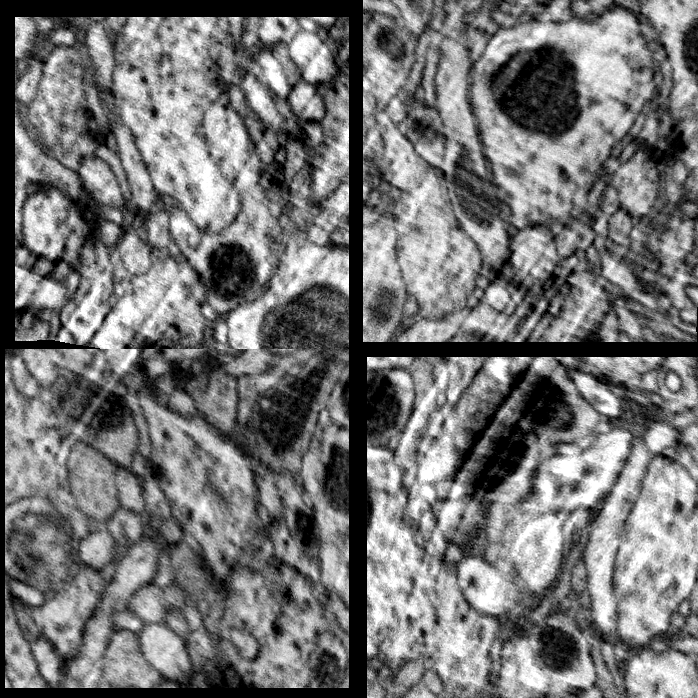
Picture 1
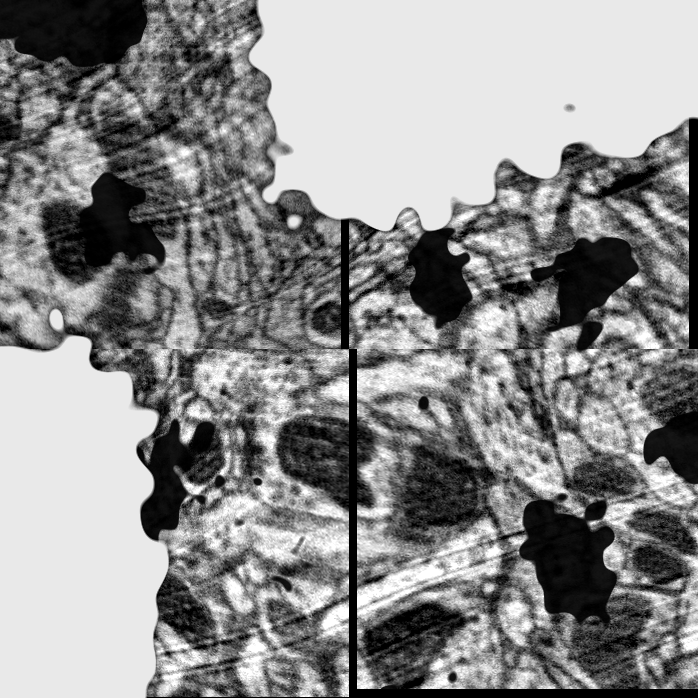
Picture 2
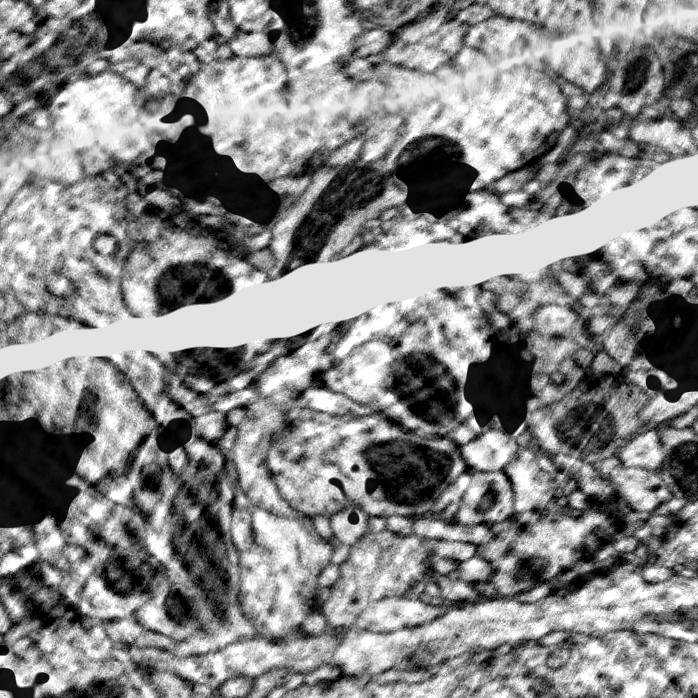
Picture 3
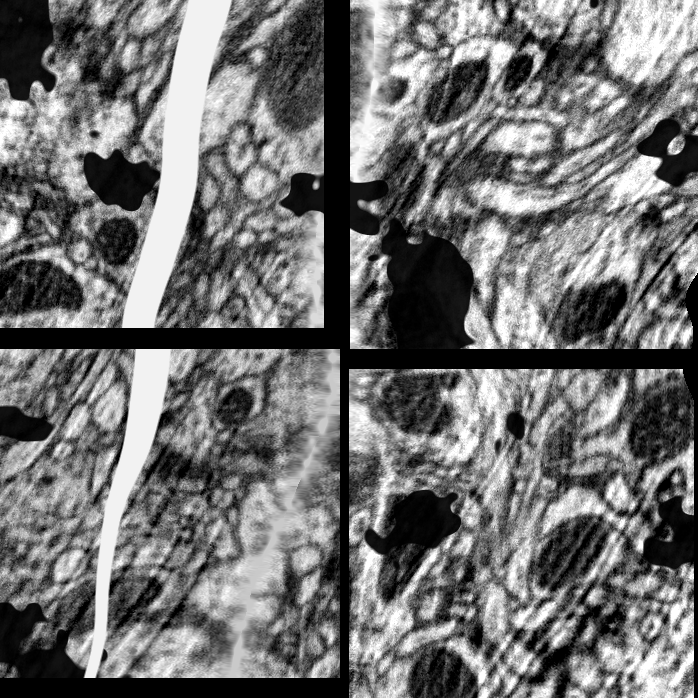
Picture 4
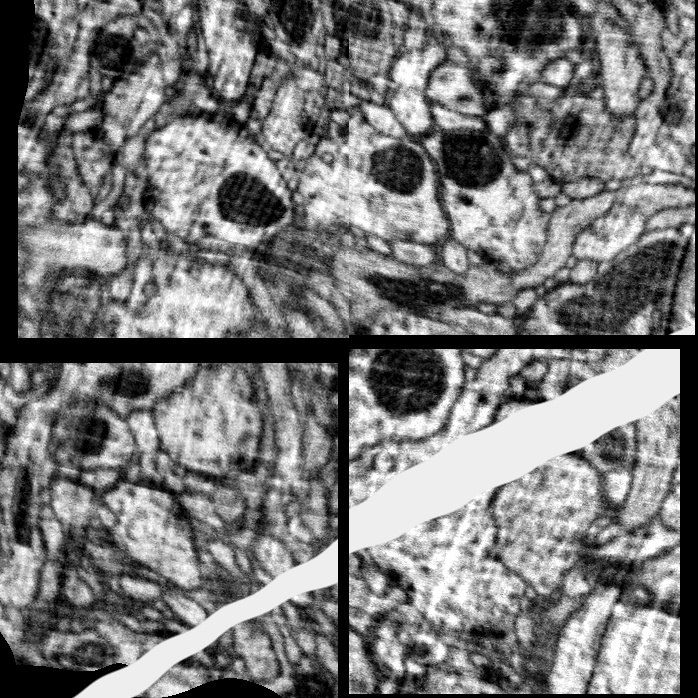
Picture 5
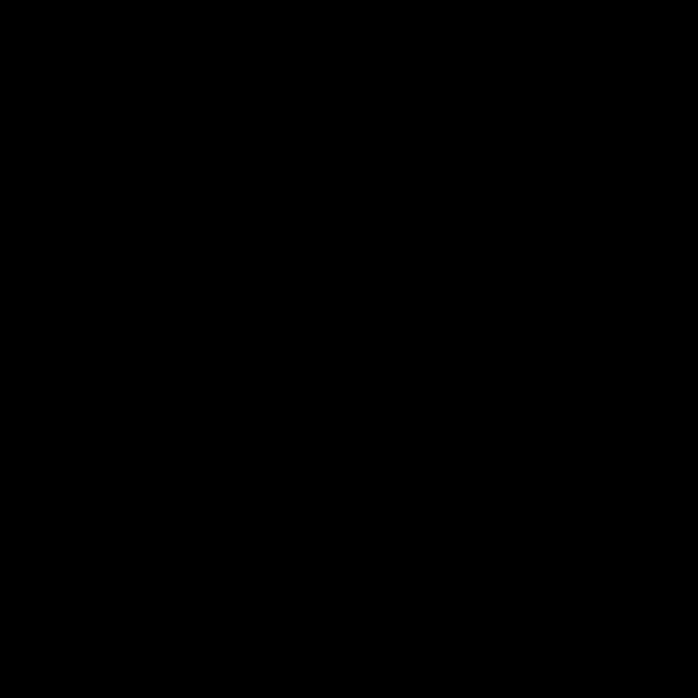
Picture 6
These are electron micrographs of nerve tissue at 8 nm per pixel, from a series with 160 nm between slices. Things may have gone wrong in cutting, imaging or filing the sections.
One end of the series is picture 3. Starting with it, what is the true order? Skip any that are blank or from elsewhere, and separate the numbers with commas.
3, 5, 4, 2, 1

